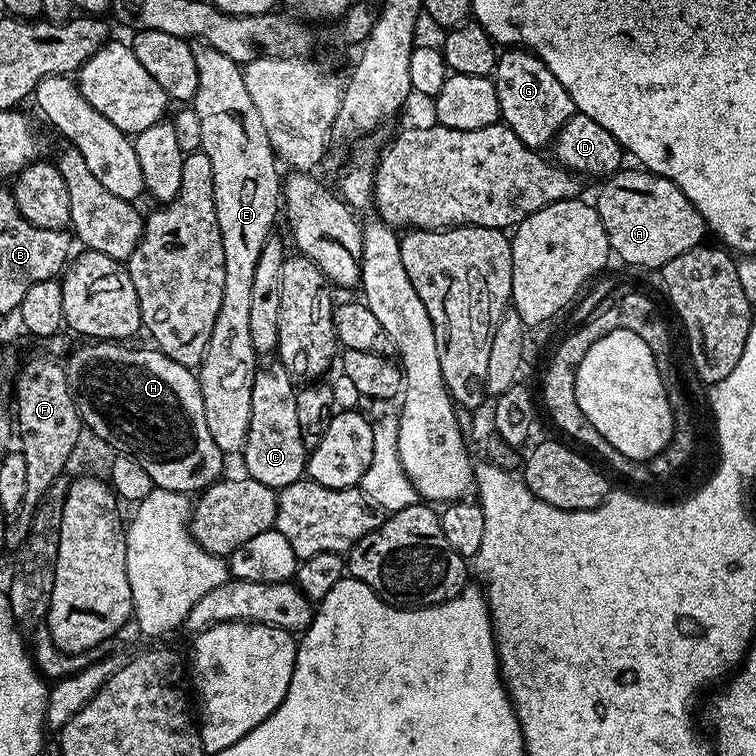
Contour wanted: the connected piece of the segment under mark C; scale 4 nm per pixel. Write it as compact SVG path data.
M278 362L269 368L261 367L254 378L254 390L250 394L250 430L242 459L247 479L262 482L277 490L305 479L306 449L304 435L298 426L298 388L292 376Z

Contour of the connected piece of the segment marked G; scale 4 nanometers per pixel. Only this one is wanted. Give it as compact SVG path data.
M512 46L501 51L496 58L494 81L500 107L500 120L508 125L526 147L533 150L544 150L551 145L562 126L571 117L577 115L566 86L550 74L546 62L538 59L533 52L520 46Z

